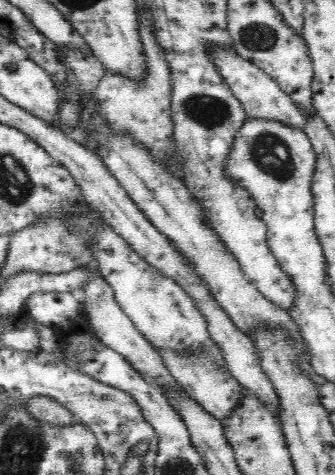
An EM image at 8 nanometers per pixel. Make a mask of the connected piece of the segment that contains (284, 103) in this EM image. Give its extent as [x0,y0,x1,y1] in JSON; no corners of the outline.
[213,47,306,130]

